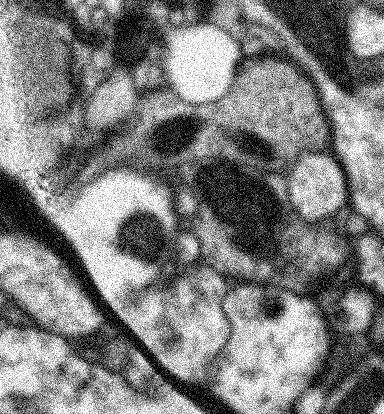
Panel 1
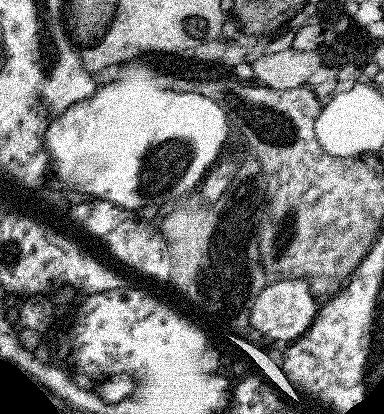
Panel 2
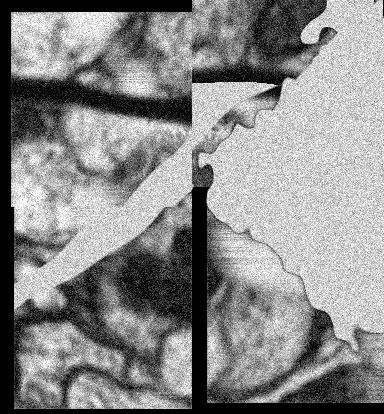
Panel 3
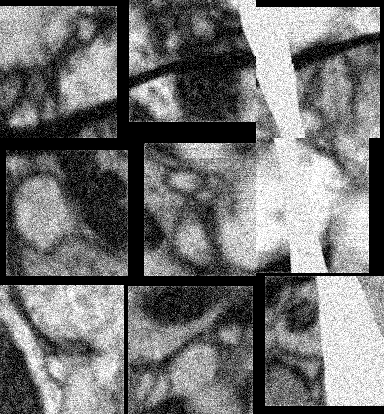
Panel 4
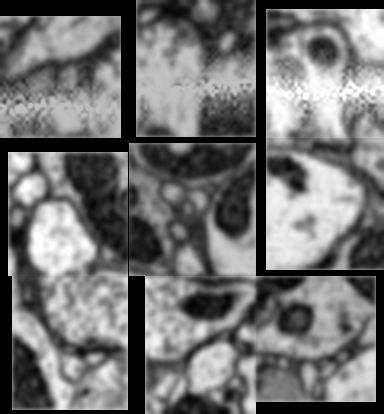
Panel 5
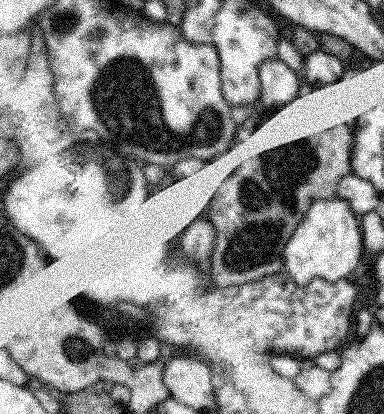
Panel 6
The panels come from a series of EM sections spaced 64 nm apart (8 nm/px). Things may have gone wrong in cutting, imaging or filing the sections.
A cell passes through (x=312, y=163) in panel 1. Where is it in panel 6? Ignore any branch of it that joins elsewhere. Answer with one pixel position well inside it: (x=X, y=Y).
(x=329, y=245)

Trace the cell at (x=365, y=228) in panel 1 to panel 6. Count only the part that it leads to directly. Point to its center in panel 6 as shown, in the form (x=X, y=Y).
(x=362, y=195)

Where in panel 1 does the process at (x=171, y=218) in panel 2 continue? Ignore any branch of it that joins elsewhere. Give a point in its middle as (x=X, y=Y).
(x=188, y=247)

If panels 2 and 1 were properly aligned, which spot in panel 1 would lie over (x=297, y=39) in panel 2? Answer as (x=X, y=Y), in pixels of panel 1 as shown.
(x=94, y=72)

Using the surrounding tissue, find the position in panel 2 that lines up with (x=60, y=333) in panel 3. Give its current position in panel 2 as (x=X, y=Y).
(x=244, y=402)

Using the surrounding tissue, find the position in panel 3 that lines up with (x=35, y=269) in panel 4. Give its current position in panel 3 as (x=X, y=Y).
(x=245, y=374)

